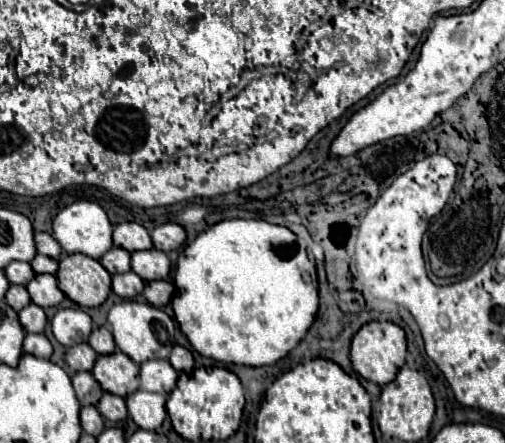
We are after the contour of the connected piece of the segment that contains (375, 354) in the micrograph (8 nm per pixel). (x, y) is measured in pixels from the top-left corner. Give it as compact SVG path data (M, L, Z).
M369 321L365 323L351 341L351 365L367 381L377 385L387 385L397 377L397 371L405 365L405 331L389 321Z

